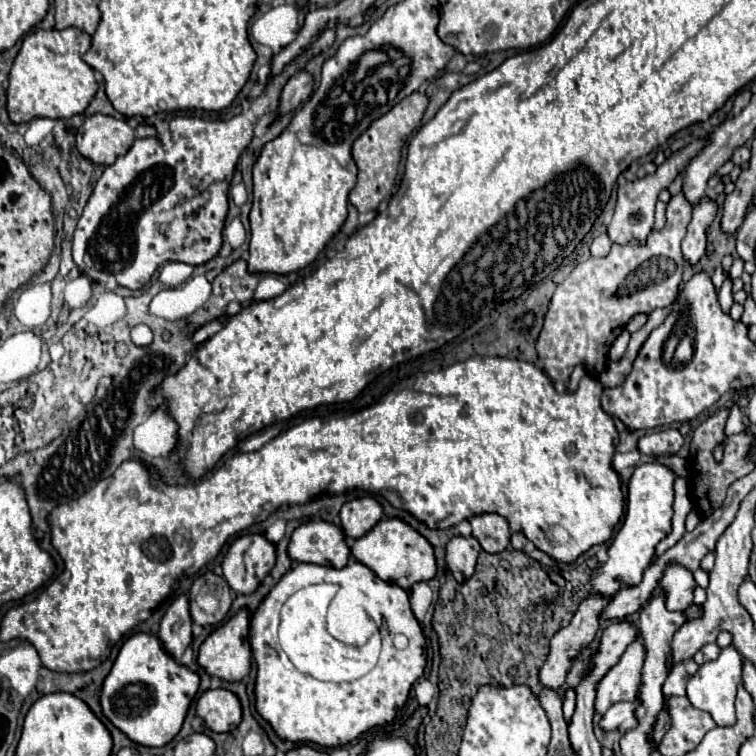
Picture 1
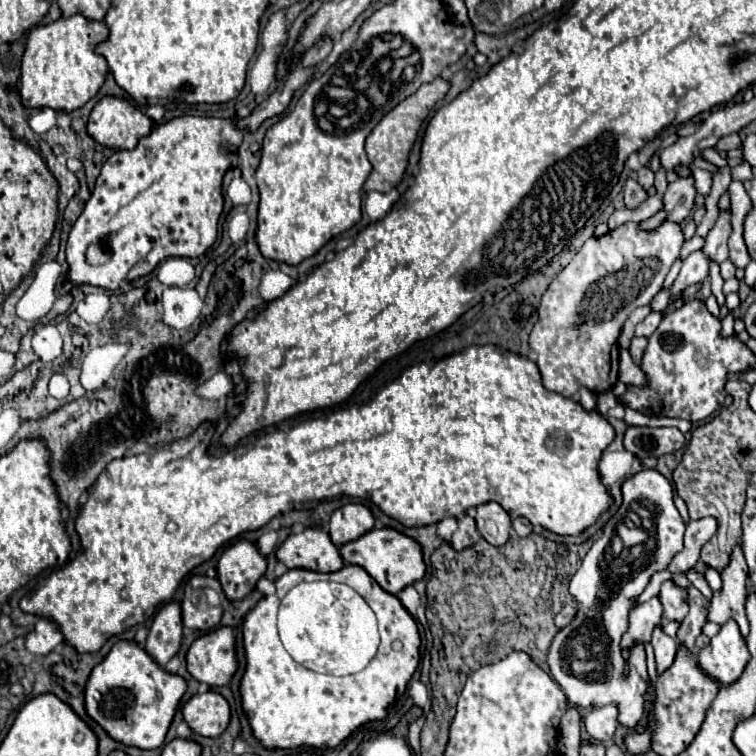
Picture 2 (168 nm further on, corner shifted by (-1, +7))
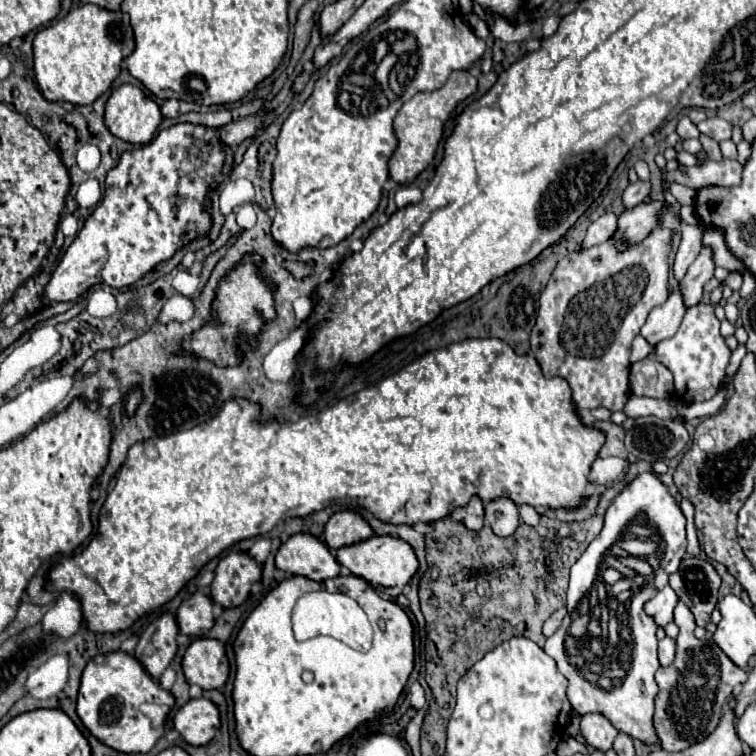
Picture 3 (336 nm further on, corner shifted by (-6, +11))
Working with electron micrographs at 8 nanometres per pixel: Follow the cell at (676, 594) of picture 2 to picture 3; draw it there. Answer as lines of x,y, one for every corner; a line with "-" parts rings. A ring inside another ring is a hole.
682,601
674,609
674,623
680,627
674,659
674,667
680,673
656,673
660,691
656,697
654,727
666,751
682,751
704,741
716,729
722,717
724,701
748,679
748,673
734,665
716,643
698,641
694,637
694,617

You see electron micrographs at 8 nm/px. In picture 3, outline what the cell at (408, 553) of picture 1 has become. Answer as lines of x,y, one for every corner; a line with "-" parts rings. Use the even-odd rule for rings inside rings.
374,535
366,541
360,541
356,545
348,545
348,547
340,547
336,551
336,561
342,567
348,567
352,575
362,577
364,581
368,581
376,591
388,595
388,597
398,597
404,589
404,585
412,579
412,575
418,569
418,559
412,551
412,547
402,541
402,539
392,539
388,535

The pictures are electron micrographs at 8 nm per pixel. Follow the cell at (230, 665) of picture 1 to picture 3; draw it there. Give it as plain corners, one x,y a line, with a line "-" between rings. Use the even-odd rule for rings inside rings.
196,639
184,653
182,671
190,685
198,685
204,691
224,687
228,679
228,659
224,643
218,639

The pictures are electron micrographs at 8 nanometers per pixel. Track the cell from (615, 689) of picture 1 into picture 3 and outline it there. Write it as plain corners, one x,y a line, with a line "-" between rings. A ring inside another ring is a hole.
666,585
664,589
660,589
658,593
656,593
656,597
652,597
648,603
646,603
646,613
650,615
650,617
654,617
654,621
660,625
660,627
664,627
664,625
668,625
670,621
672,621
672,611
674,611
674,607
676,607
676,603
678,603
678,595
674,593
674,589
670,587
670,585

